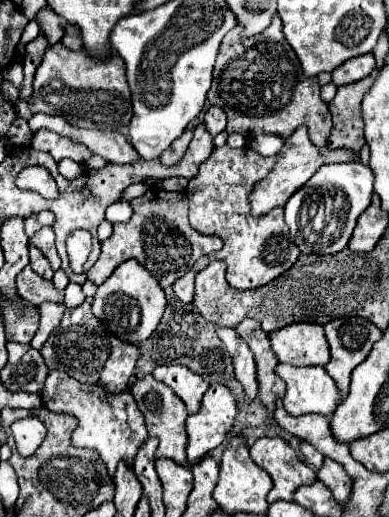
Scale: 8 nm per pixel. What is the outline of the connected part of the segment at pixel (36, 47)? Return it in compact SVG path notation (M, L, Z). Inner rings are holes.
M39 35L37 39L33 39L27 47L25 47L25 53L23 53L23 69L25 69L25 83L23 83L23 89L21 89L21 99L27 99L31 95L31 81L33 81L33 75L35 75L35 69L37 65L41 63L41 57L43 57L43 51L49 47L49 41L45 35Z

